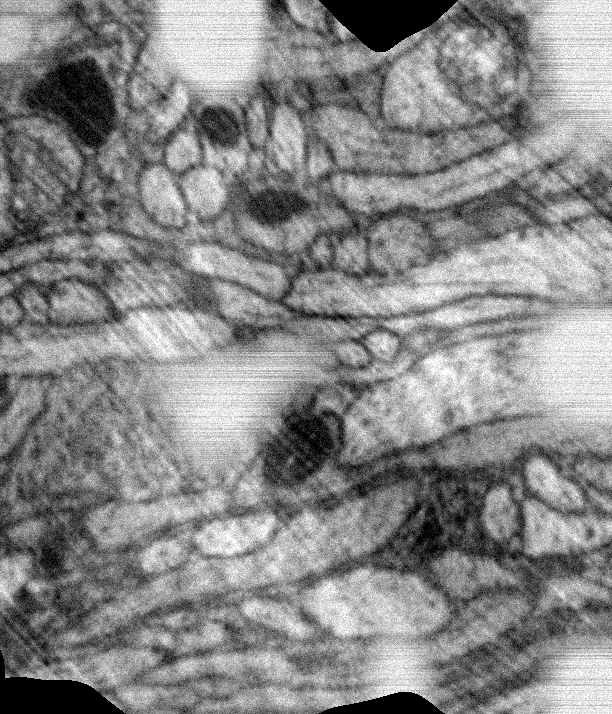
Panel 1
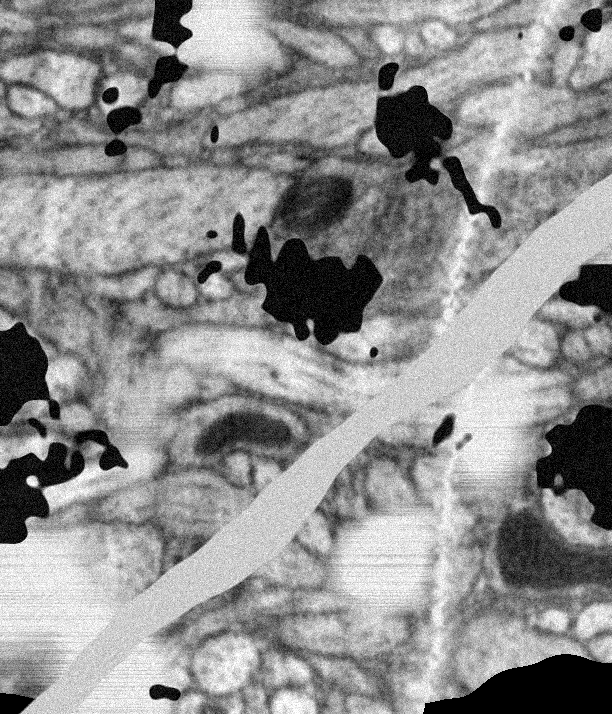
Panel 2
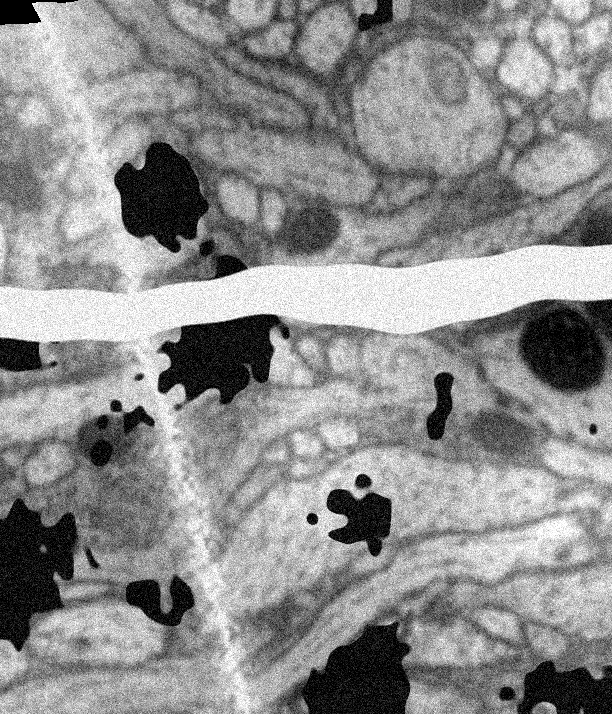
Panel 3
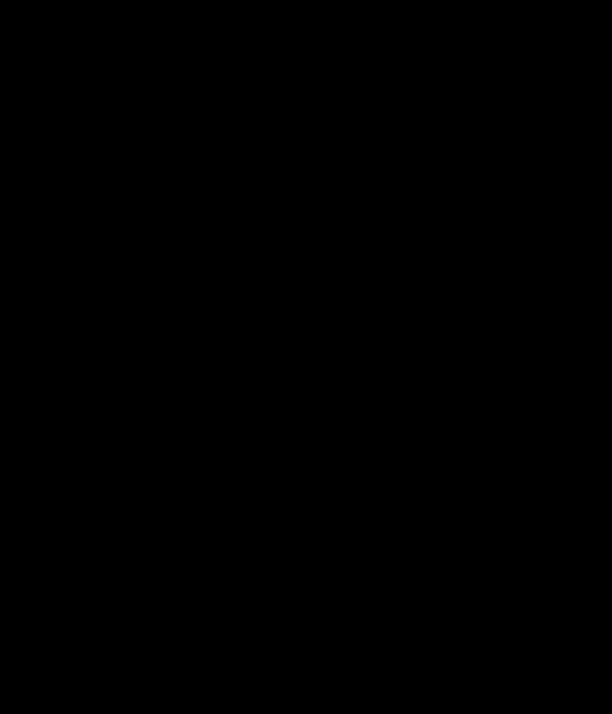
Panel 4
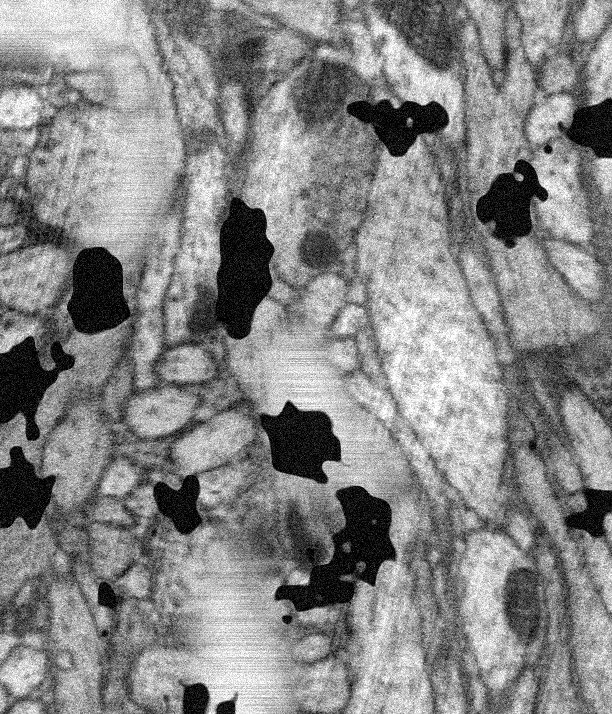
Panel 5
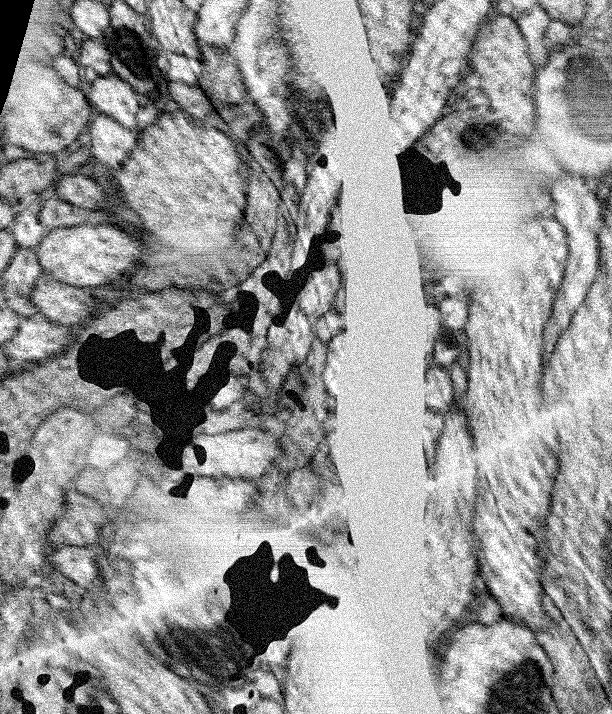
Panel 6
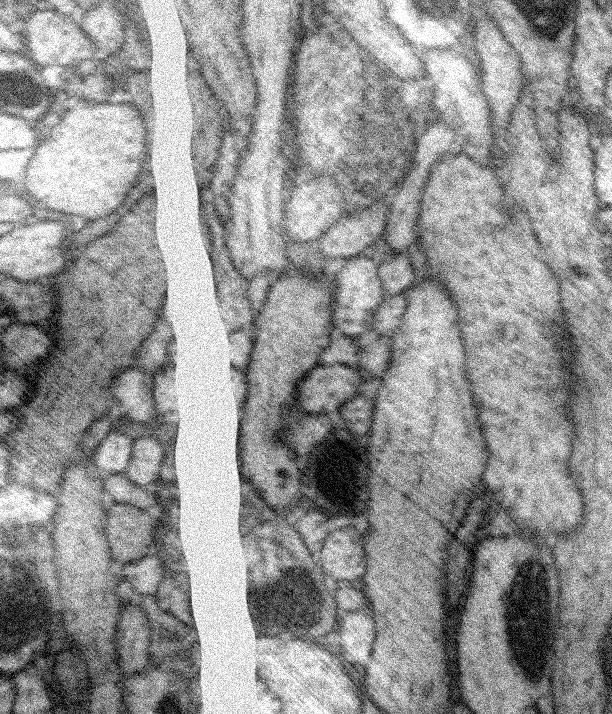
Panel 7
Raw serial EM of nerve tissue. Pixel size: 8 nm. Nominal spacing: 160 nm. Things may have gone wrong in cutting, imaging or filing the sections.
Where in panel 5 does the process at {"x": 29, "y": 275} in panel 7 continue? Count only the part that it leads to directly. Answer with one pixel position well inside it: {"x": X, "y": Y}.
{"x": 36, "y": 276}

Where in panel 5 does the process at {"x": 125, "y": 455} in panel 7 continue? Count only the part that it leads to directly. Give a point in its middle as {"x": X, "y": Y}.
{"x": 120, "y": 478}

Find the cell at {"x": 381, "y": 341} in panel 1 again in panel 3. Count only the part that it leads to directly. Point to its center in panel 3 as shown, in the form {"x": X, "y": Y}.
{"x": 340, "y": 433}

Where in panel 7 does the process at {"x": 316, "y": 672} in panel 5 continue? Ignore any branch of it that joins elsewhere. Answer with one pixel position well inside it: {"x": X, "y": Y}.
{"x": 357, "y": 630}

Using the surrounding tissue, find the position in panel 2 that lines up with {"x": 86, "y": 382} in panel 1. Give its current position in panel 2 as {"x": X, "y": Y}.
{"x": 501, "y": 245}

